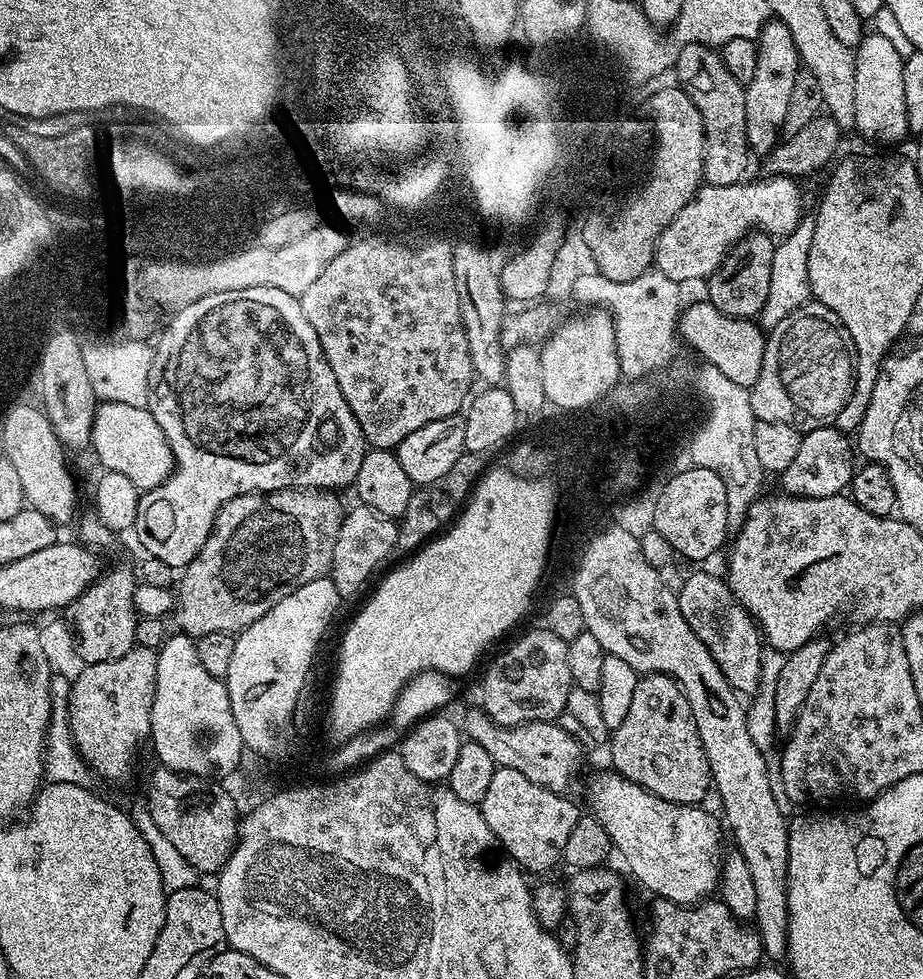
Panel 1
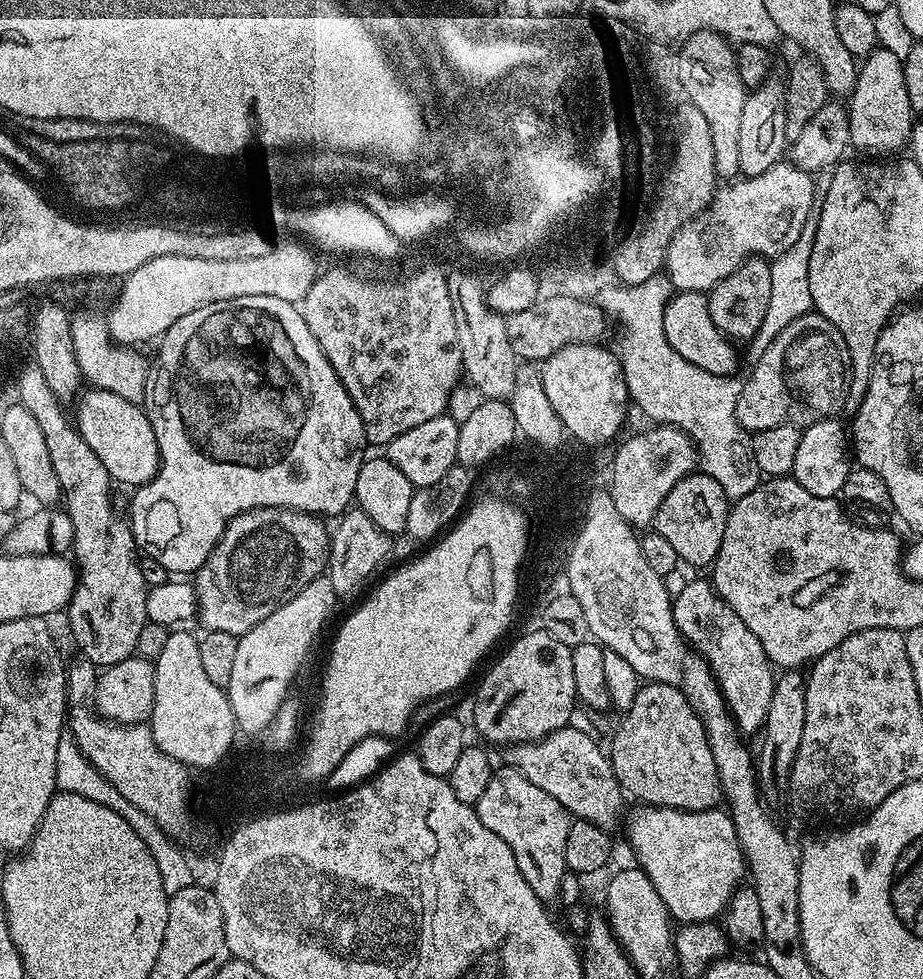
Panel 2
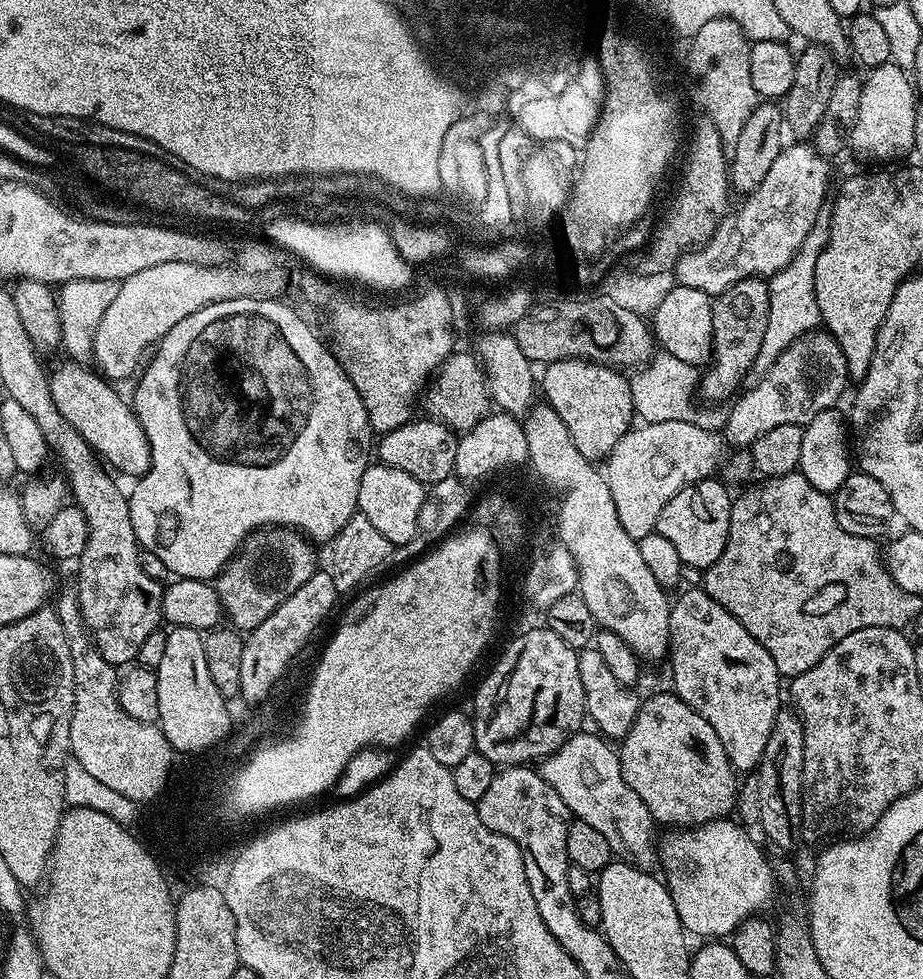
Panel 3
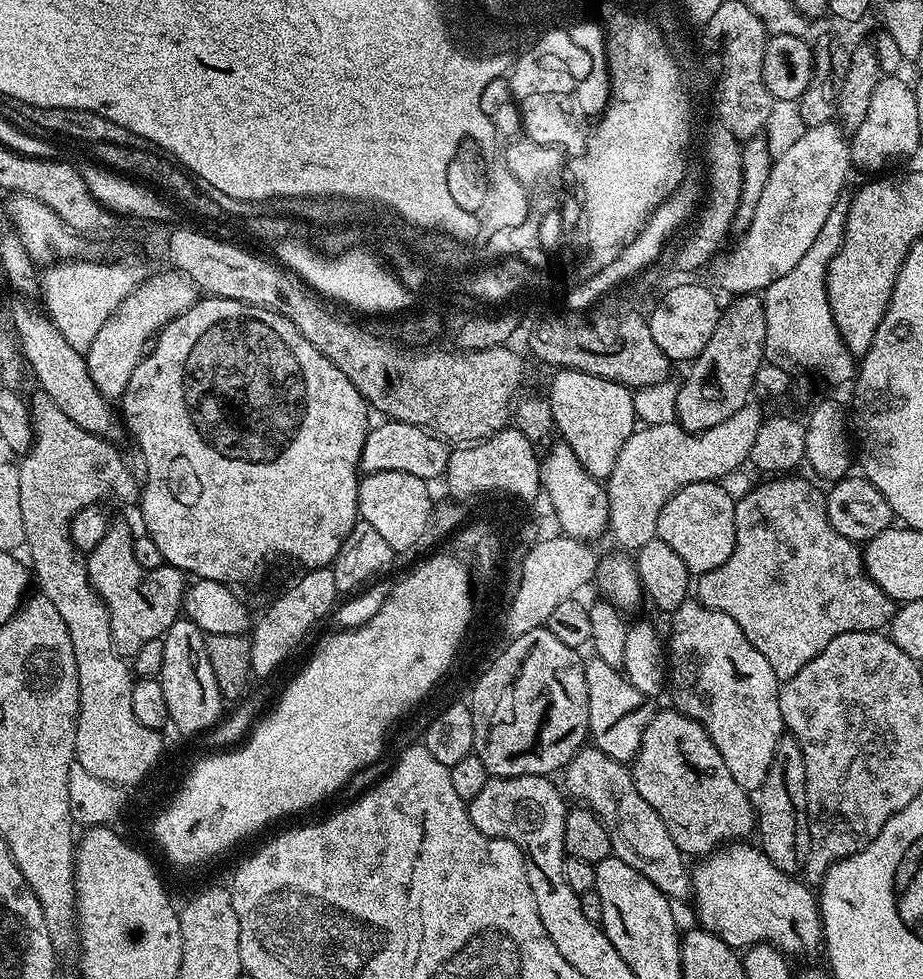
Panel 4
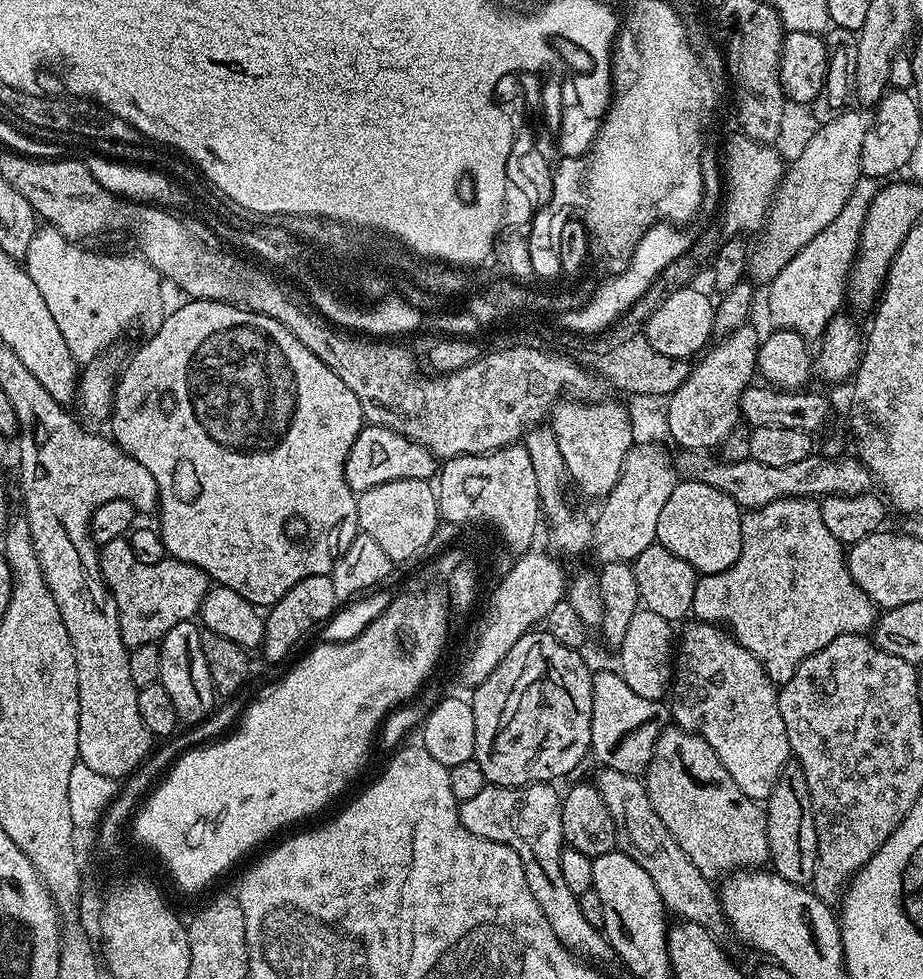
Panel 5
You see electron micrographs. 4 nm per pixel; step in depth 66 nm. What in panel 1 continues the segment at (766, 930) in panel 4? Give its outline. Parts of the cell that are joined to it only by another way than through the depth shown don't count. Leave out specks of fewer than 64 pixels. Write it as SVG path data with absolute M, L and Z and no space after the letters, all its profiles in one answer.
M607 770L601 776L596 776L592 780L592 785L588 788L588 804L590 807L591 815L596 817L598 822L602 822L602 826L606 826L606 834L610 834L612 839L613 849L618 853L622 859L628 863L628 868L632 871L632 876L641 884L644 888L649 888L653 892L652 896L662 899L669 900L672 903L683 904L683 905L699 905L703 901L707 901L709 897L717 891L720 874L722 871L722 851L720 852L720 828L722 832L722 824L719 819L716 820L707 812L707 807L697 806L694 804L675 804L674 802L666 802L666 798L658 798L654 794L650 794L642 786L638 786L634 782L625 780L619 772L615 770Z

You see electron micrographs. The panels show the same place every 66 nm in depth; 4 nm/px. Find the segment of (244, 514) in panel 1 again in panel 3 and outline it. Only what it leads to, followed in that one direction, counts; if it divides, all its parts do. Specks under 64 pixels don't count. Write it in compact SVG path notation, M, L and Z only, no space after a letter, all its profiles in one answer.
M269 526L255 529L214 581L227 623L247 634L266 622L266 618L270 618L270 614L274 614L298 586L310 582L318 570L315 550L313 541L295 528Z

